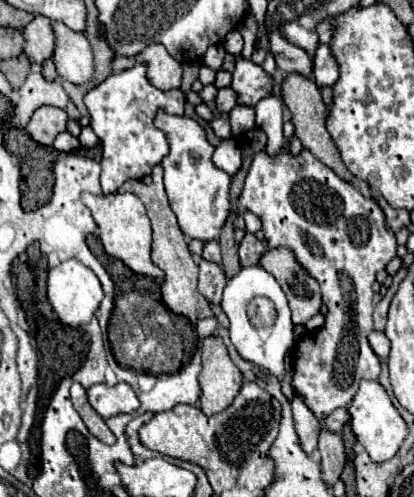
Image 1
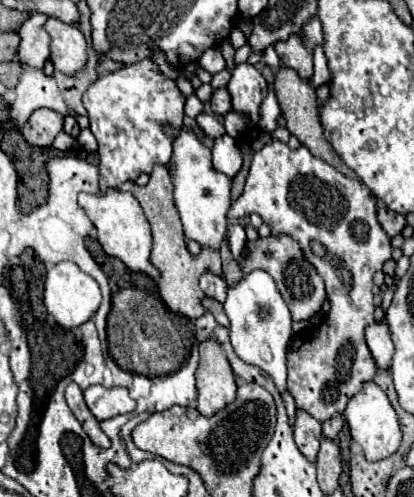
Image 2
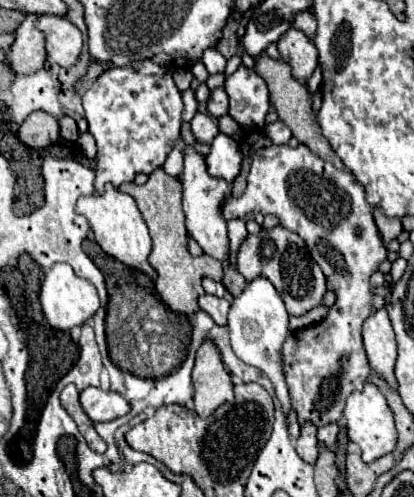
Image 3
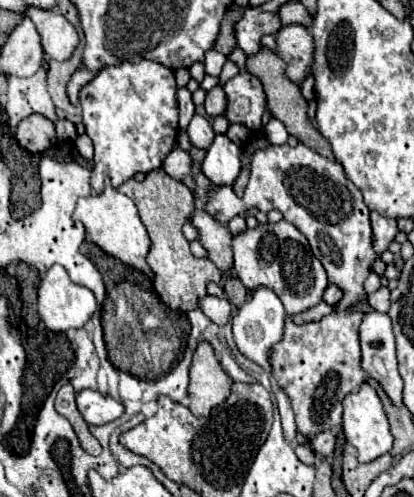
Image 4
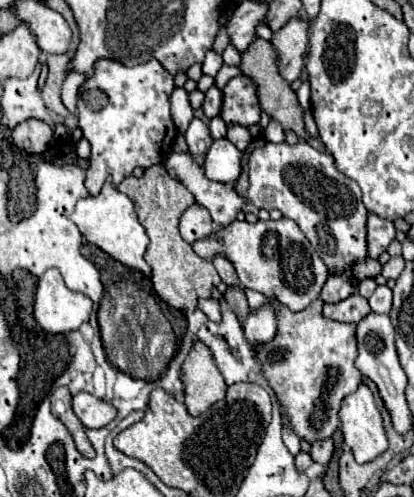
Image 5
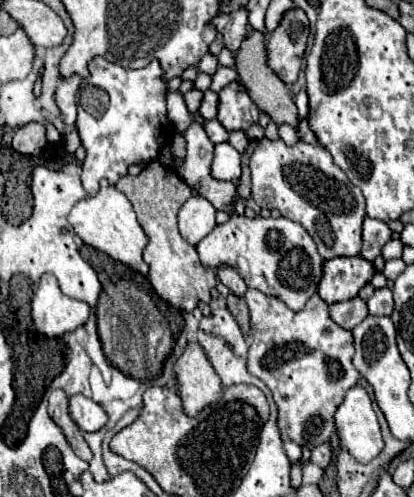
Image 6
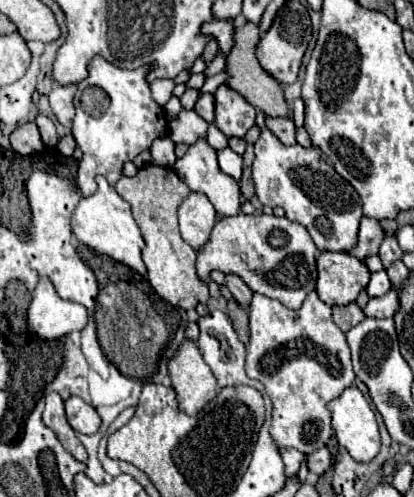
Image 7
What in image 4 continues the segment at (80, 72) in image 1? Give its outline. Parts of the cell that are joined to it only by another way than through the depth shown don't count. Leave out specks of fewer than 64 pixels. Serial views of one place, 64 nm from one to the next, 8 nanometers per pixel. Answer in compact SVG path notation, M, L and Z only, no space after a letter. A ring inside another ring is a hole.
M26 8L24 12L36 26L42 38L44 52L54 60L66 60L72 56L72 50L78 44L78 32L74 26L54 10L42 8Z

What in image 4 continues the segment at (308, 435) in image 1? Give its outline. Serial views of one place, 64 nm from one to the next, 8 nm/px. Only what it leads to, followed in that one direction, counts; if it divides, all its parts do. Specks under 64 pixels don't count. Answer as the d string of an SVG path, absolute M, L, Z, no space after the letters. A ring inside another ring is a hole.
M296 446L296 456L298 456L300 462L304 462L308 466L314 466L316 464L316 456L310 450L310 446Z

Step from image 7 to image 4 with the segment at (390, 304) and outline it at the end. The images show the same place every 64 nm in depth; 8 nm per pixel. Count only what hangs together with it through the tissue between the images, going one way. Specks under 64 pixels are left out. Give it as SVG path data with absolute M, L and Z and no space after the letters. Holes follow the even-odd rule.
M380 286L374 294L368 296L368 304L376 310L376 312L386 312L390 308L390 290L386 286Z

